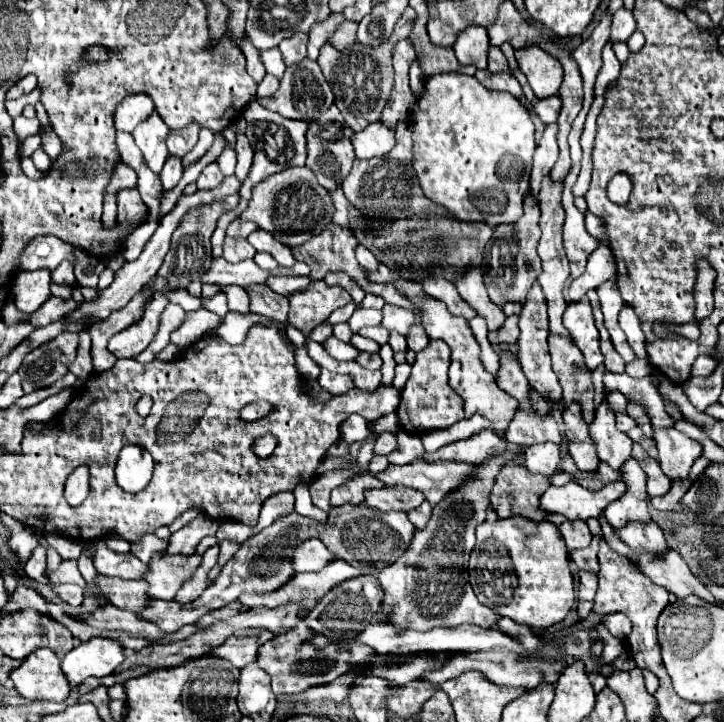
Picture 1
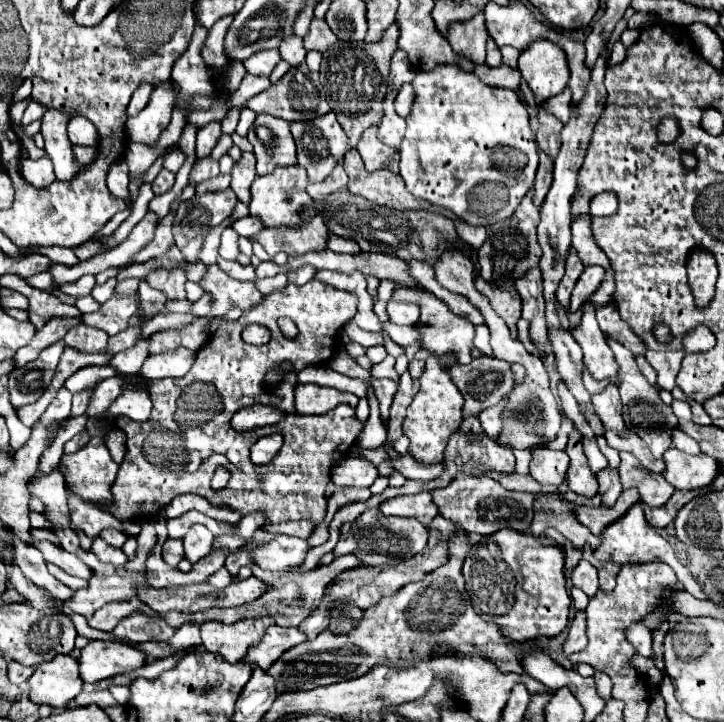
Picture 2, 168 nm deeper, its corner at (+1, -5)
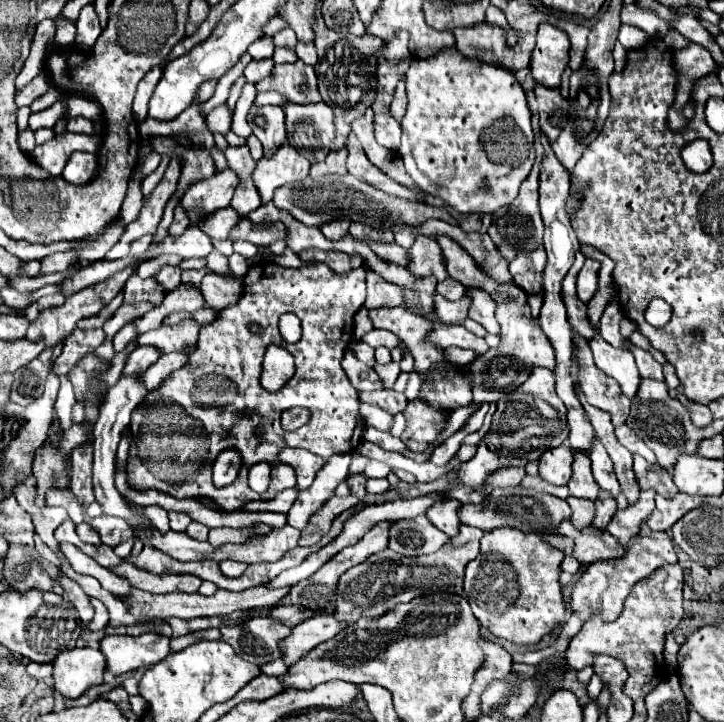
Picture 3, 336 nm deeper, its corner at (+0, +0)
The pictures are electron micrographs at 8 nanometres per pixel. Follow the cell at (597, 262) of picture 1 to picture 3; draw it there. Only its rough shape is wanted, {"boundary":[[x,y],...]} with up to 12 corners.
{"boundary":[[585,259],[577,275],[577,297],[589,303],[597,291],[599,263]]}

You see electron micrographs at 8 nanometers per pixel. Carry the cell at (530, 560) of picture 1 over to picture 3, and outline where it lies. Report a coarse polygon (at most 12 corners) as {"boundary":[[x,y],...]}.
{"boundary":[[485,533],[465,569],[473,615],[539,643],[565,617],[563,551],[537,533]]}

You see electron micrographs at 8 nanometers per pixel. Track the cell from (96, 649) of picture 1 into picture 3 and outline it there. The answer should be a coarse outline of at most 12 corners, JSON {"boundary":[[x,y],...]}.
{"boundary":[[157,633],[107,635],[105,671],[147,669],[169,655]]}

